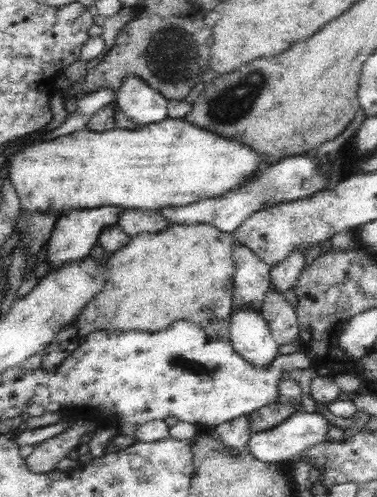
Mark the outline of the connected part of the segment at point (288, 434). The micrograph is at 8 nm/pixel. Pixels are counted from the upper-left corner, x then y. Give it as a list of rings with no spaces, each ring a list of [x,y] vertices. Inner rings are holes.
[[[298,412],[279,426],[272,427],[271,430],[256,432],[247,445],[250,453],[260,462],[266,463],[287,463],[295,459],[300,459],[314,445],[325,442],[326,436],[331,429],[331,424],[321,414],[315,412]]]

